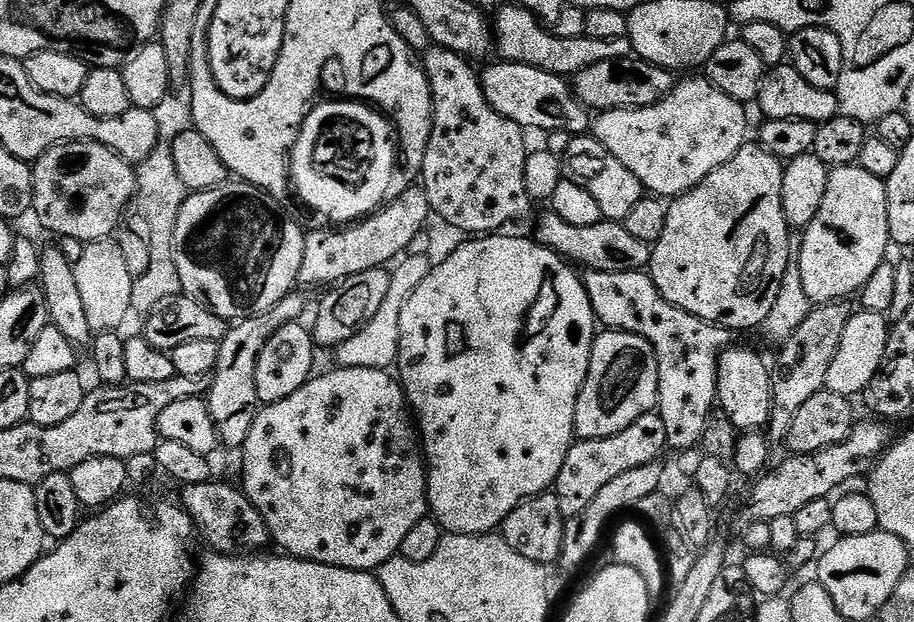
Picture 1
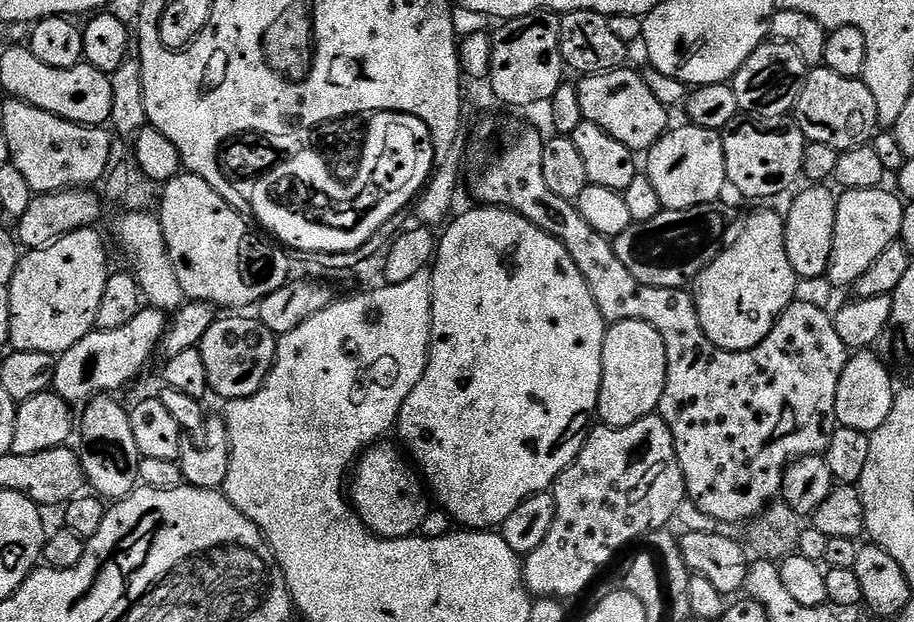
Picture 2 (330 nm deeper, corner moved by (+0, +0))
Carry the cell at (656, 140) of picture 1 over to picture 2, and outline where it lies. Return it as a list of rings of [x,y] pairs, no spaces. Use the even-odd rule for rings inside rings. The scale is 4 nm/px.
[[[687,126],[665,132],[664,137],[648,149],[646,175],[654,182],[658,198],[667,210],[686,210],[703,204],[715,204],[728,184],[724,137],[720,132]]]

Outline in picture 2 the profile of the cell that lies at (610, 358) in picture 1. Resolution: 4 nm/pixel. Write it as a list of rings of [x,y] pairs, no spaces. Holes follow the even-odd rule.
[[[620,320],[605,331],[598,416],[607,427],[634,426],[634,422],[653,415],[660,407],[667,385],[666,346],[654,326],[637,320]]]

